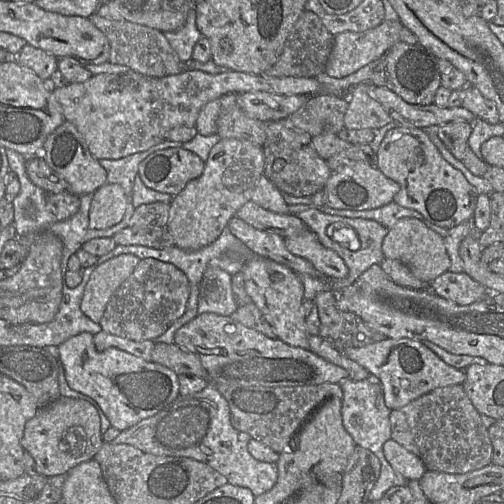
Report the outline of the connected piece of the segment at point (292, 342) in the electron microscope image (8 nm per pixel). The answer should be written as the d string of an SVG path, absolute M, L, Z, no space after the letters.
M253 255L244 264L242 275L246 292L273 327L277 337L290 346L309 350L306 317L302 315L304 287L298 274L269 258Z

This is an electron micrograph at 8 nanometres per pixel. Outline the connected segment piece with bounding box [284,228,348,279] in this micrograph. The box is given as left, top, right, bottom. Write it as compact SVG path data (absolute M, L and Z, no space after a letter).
M311 229L286 237L284 242L290 253L310 261L323 277L341 279L348 275L348 267L341 257L323 246Z

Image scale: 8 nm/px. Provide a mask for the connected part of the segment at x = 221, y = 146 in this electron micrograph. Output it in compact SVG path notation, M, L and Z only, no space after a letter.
M237 138L221 139L211 149L203 174L190 181L180 194L174 196L170 204L166 228L173 237L175 246L183 250L195 251L213 243L227 227L229 220L236 216L236 212L251 200L255 186L263 173L264 152L261 146Z

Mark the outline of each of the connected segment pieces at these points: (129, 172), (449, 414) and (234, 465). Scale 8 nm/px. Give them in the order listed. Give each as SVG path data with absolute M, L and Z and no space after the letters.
M165 140L144 152L135 153L117 160L100 160L101 165L107 171L107 183L119 184L124 189L129 200L132 195L135 178L138 176L140 163L158 150L182 148L182 145L184 144L185 143Z
M462 385L436 388L390 413L391 440L418 456L427 470L463 474L492 463L492 443Z
M213 383L200 392L188 396L179 396L167 407L155 415L143 419L134 426L120 432L112 444L128 444L156 456L185 457L203 462L226 477L229 484L248 488L257 497L271 490L277 482L277 463L261 462L249 453L248 443L252 437L236 430L231 424L230 408L225 398Z

